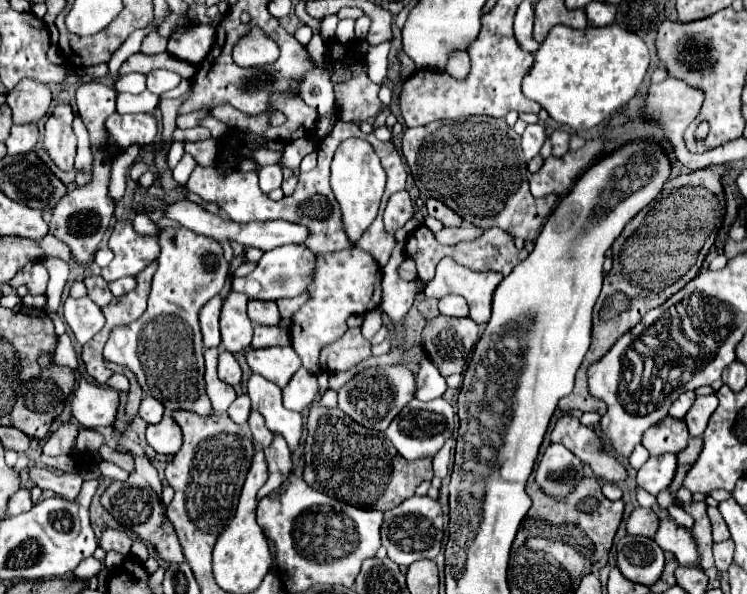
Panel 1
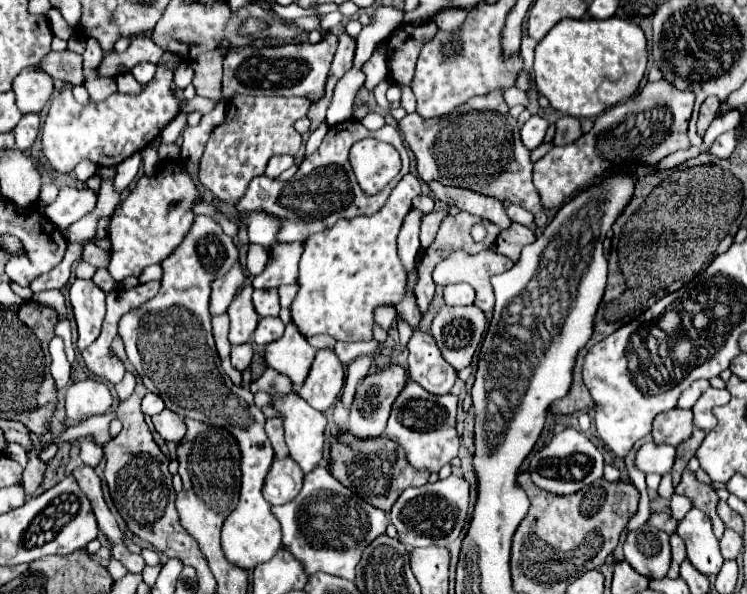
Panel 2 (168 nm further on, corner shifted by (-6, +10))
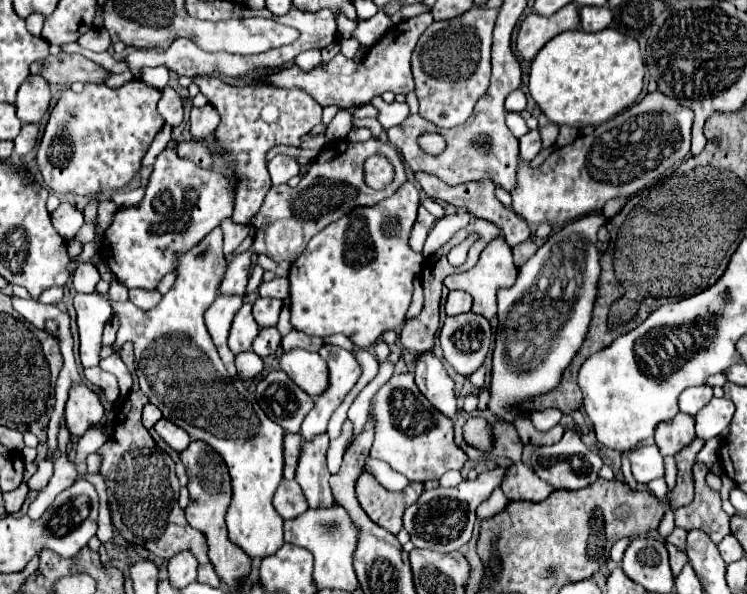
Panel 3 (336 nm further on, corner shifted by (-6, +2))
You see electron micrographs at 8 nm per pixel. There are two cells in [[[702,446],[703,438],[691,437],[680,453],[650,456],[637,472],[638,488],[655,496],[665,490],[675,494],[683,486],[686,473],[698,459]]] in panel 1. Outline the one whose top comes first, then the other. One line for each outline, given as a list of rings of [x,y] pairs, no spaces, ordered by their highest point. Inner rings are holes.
[[[691,437],[687,443],[687,446],[677,453],[677,468],[676,474],[670,482],[668,491],[675,494],[683,486],[683,480],[692,467],[693,463],[698,459],[698,454],[701,452],[703,446],[703,438]]]
[[[677,454],[650,456],[637,475],[638,488],[658,496],[670,486],[677,468]]]

